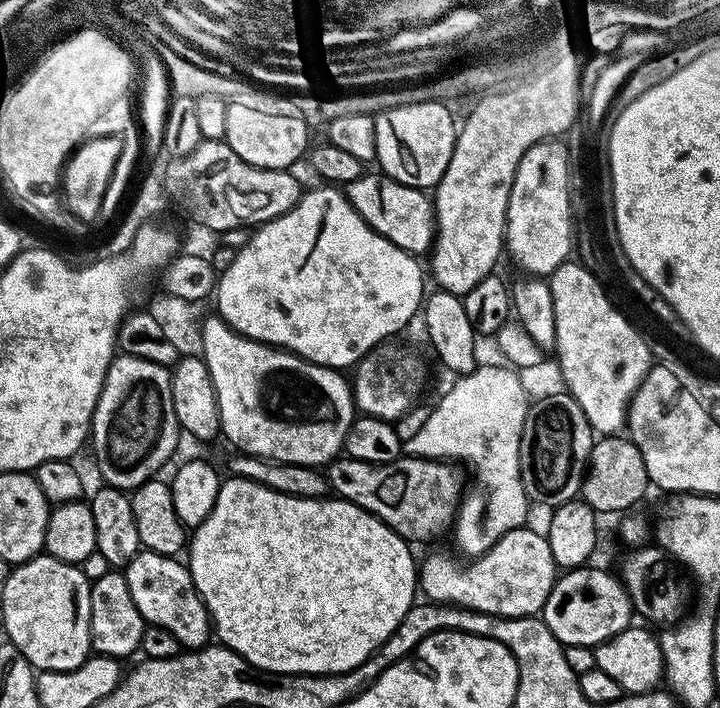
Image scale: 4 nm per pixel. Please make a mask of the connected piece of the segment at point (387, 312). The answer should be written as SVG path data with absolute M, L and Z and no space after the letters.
M320 186L324 188L316 188L313 192L305 191L303 195L301 195L299 202L293 206L286 214L282 214L278 217L277 220L269 220L267 224L259 225L251 233L251 239L249 240L248 244L245 245L244 248L239 249L233 255L232 261L229 263L229 268L224 272L219 273L217 282L216 282L216 290L214 293L214 301L216 300L216 308L215 311L218 313L221 320L225 320L230 328L232 328L236 333L240 336L245 336L246 338L250 338L251 340L258 341L259 344L270 344L273 348L282 348L286 352L292 352L296 356L301 356L304 360L308 360L311 364L320 364L323 368L335 368L337 370L345 370L344 368L351 369L353 366L360 363L361 360L364 359L365 356L368 355L369 352L372 351L373 348L385 343L389 338L395 337L392 336L395 332L400 332L403 330L404 327L407 326L408 323L412 320L412 315L419 313L422 308L422 301L425 299L426 296L426 287L424 288L424 276L426 280L426 272L420 269L420 264L415 255L411 252L407 252L406 250L402 250L398 246L394 246L394 242L390 242L385 238L382 234L378 234L369 224L364 221L363 218L358 214L358 210L354 210L354 206L352 203L348 201L347 195L339 187L336 186Z

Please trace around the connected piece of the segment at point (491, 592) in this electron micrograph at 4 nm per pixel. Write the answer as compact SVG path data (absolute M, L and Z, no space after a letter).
M525 526L523 528L515 528L507 532L505 536L500 537L487 552L483 553L479 558L472 564L473 576L469 578L468 585L464 588L464 600L462 600L463 607L473 612L485 612L487 616L535 616L541 611L546 602L546 598L550 594L550 590L556 585L558 579L558 569L554 562L554 554L550 554L550 546L548 545L547 535L538 533L532 529L532 526Z

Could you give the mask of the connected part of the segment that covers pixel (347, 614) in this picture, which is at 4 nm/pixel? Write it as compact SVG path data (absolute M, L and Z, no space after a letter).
M229 475L220 485L214 510L210 510L210 514L191 533L186 545L186 567L212 620L215 639L225 648L234 650L247 664L265 672L286 672L290 676L334 676L366 662L376 649L388 641L390 634L394 634L402 618L412 609L418 596L418 560L412 557L408 548L411 548L409 541L403 536L349 500L298 498L270 490L253 480Z

